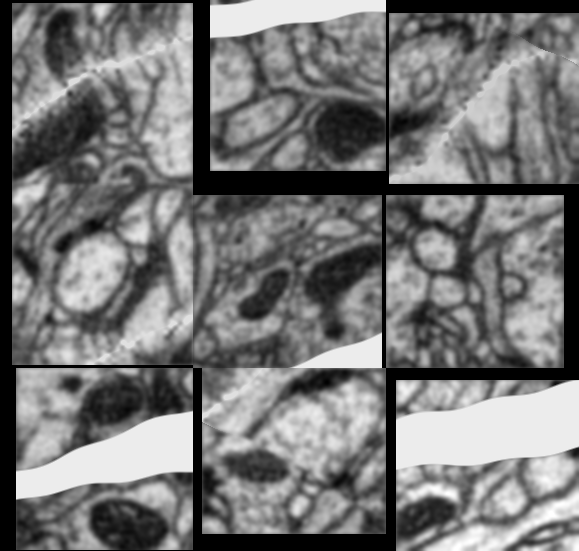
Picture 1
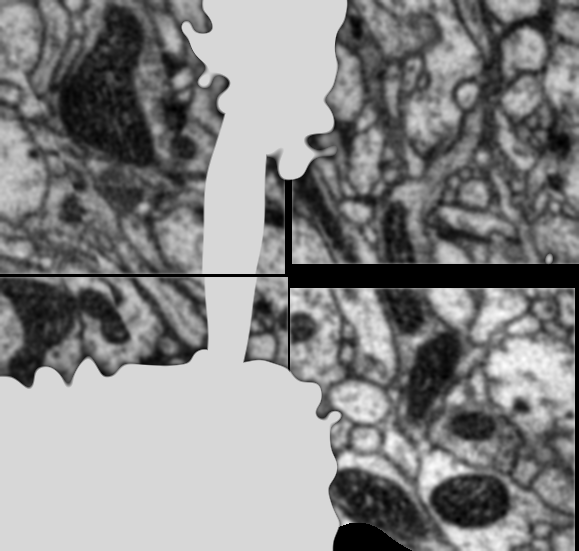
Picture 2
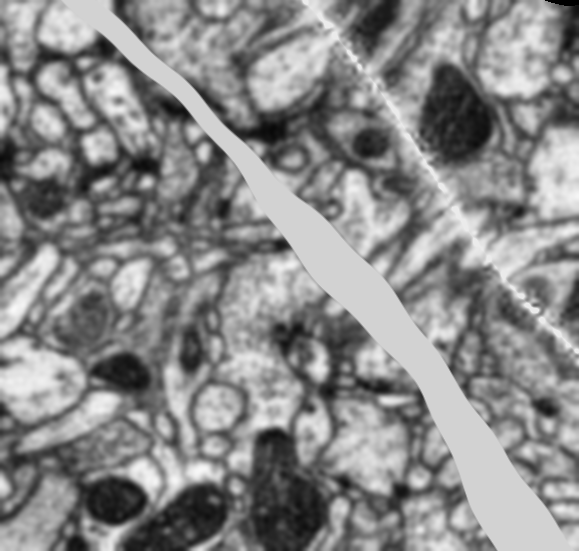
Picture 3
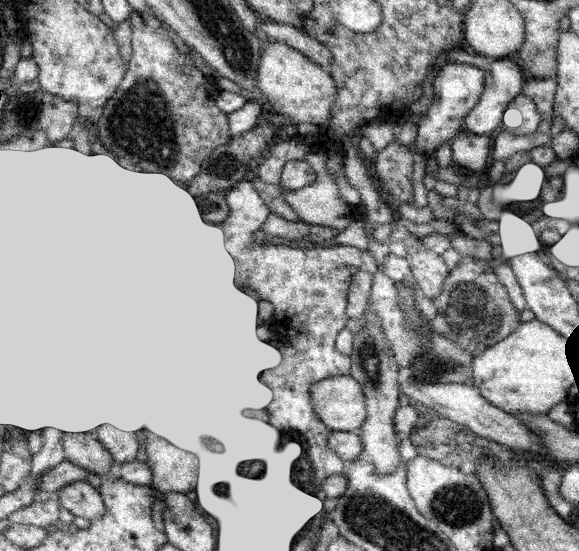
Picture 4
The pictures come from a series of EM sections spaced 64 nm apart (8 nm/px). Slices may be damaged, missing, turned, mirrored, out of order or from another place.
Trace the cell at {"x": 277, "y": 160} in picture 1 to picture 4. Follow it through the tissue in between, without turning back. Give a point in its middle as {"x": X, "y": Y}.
{"x": 81, "y": 499}

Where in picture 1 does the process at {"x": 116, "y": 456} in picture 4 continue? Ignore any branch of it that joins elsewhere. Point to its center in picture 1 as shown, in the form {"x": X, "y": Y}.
{"x": 278, "y": 68}

